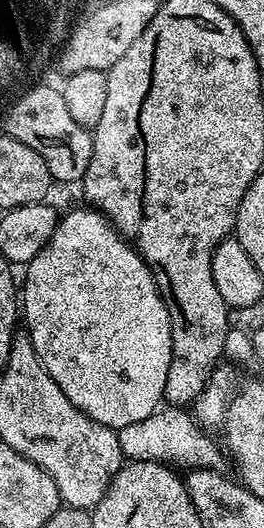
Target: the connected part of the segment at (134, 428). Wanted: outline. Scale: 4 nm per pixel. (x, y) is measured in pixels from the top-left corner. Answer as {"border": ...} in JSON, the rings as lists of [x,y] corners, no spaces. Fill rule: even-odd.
{"border":[[[180,406],[161,407],[154,414],[150,414],[150,418],[119,429],[116,437],[122,446],[125,461],[128,462],[133,460],[159,460],[161,462],[178,460],[182,464],[188,464],[189,469],[219,469],[221,467],[221,445],[217,441],[216,445],[212,441],[215,439],[201,429],[191,411]]]}

